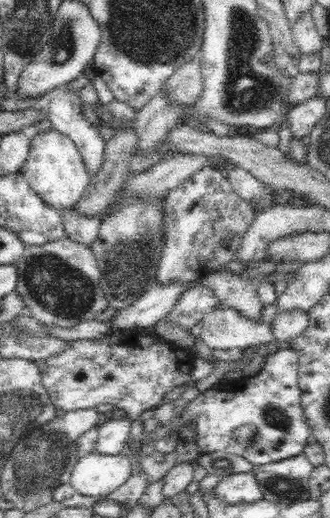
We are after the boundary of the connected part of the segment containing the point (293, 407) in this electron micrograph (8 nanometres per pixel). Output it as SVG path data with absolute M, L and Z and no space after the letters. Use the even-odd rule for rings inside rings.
M280 348L267 356L264 366L255 375L237 381L219 382L189 402L180 419L172 418L166 426L152 424L153 432L143 434L142 442L159 440L175 426L181 428L187 420L194 420L196 443L201 452L231 452L254 466L288 459L303 452L312 434L300 403L300 392L298 353L291 348ZM241 425L253 425L257 431L255 438L247 444L241 444L234 436Z

